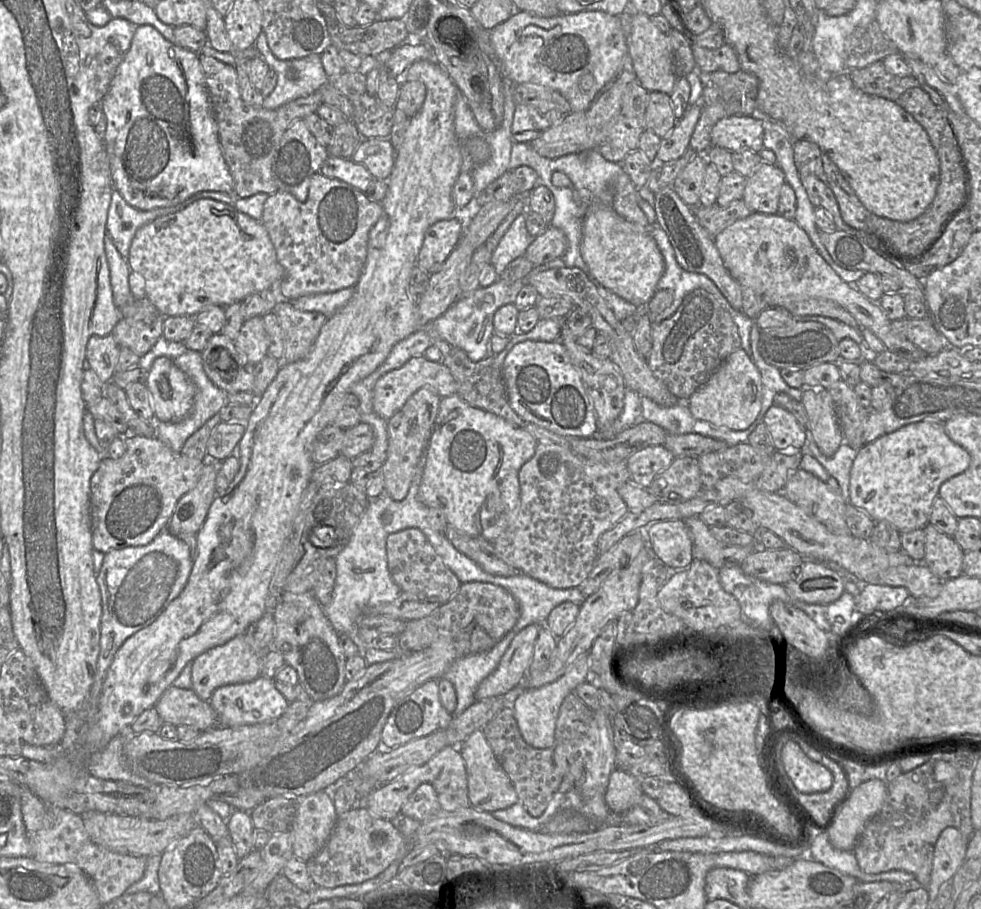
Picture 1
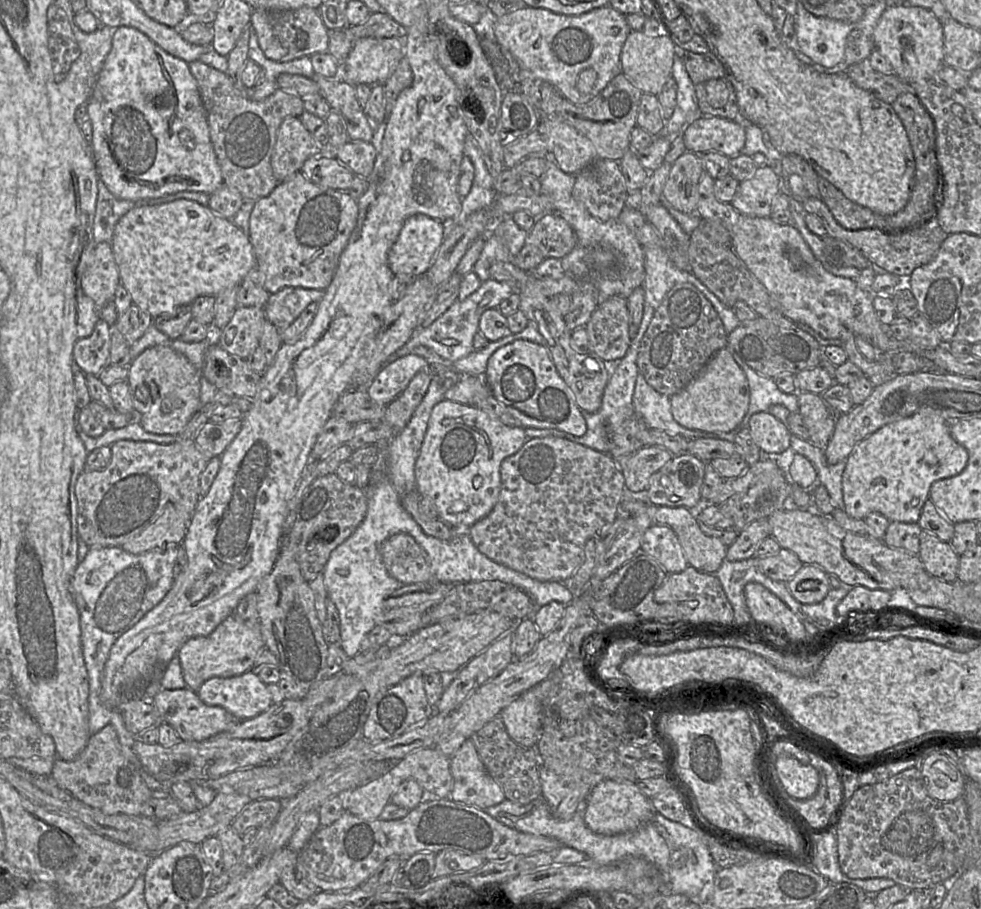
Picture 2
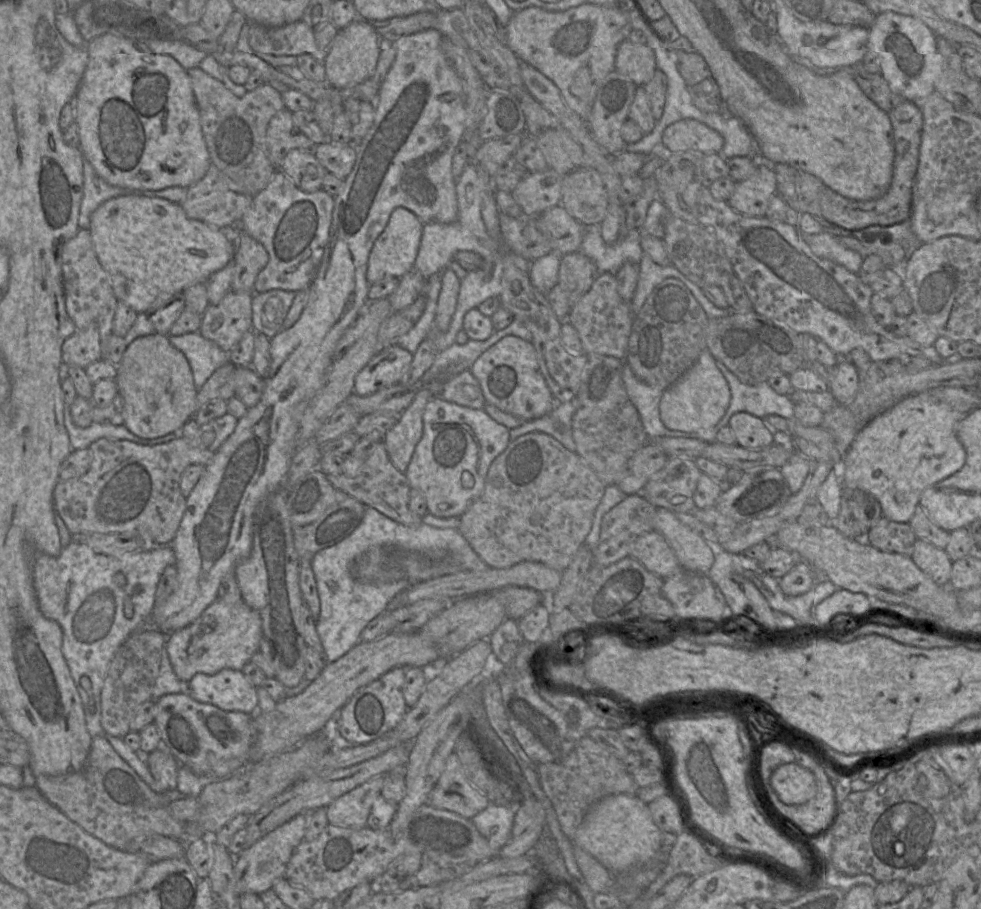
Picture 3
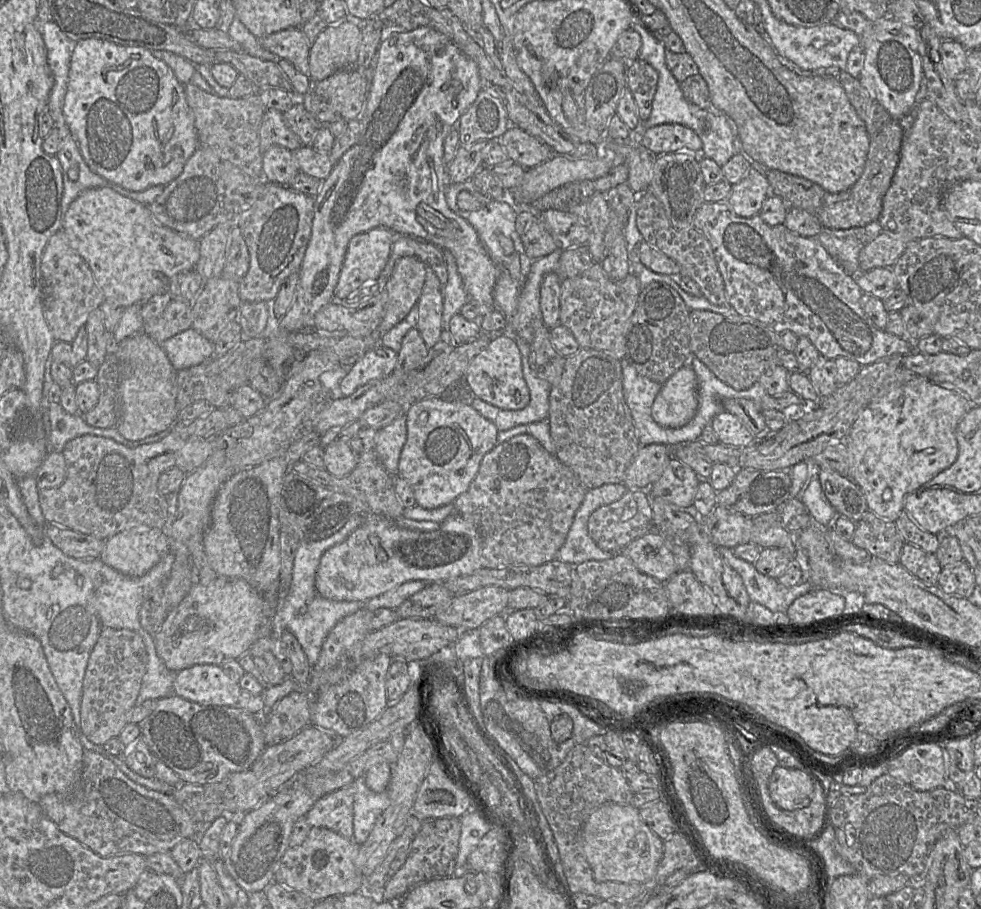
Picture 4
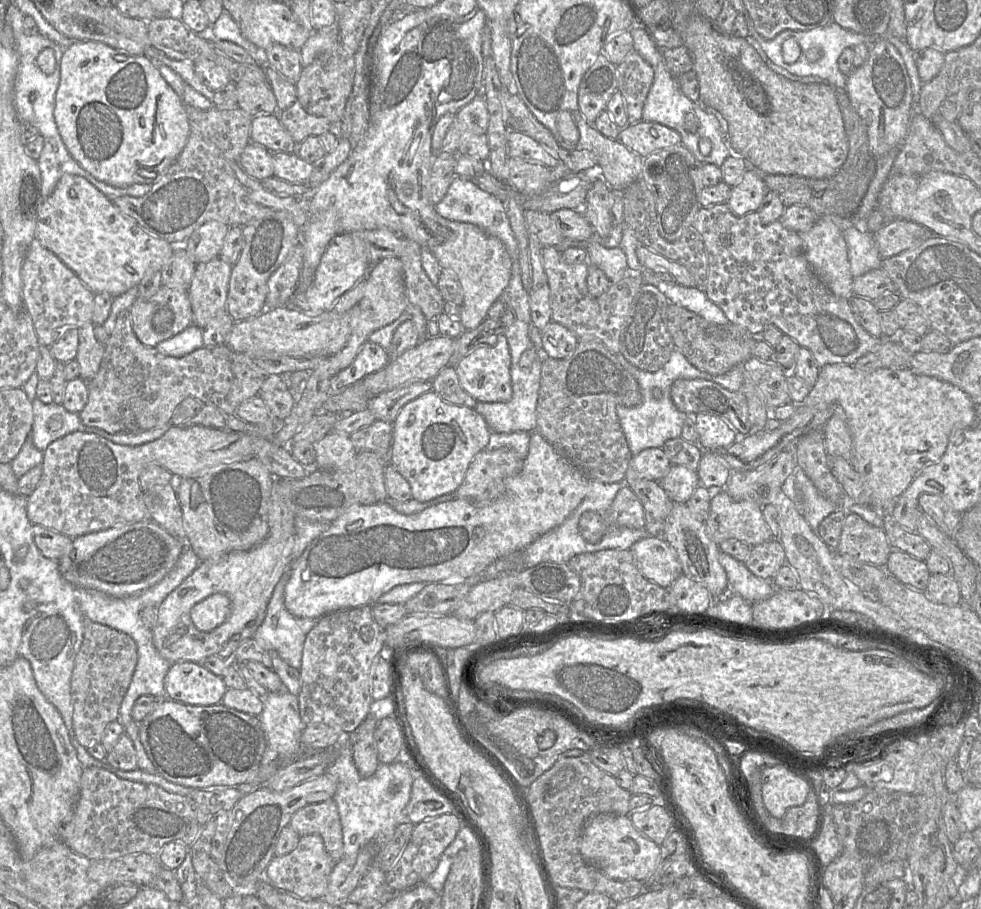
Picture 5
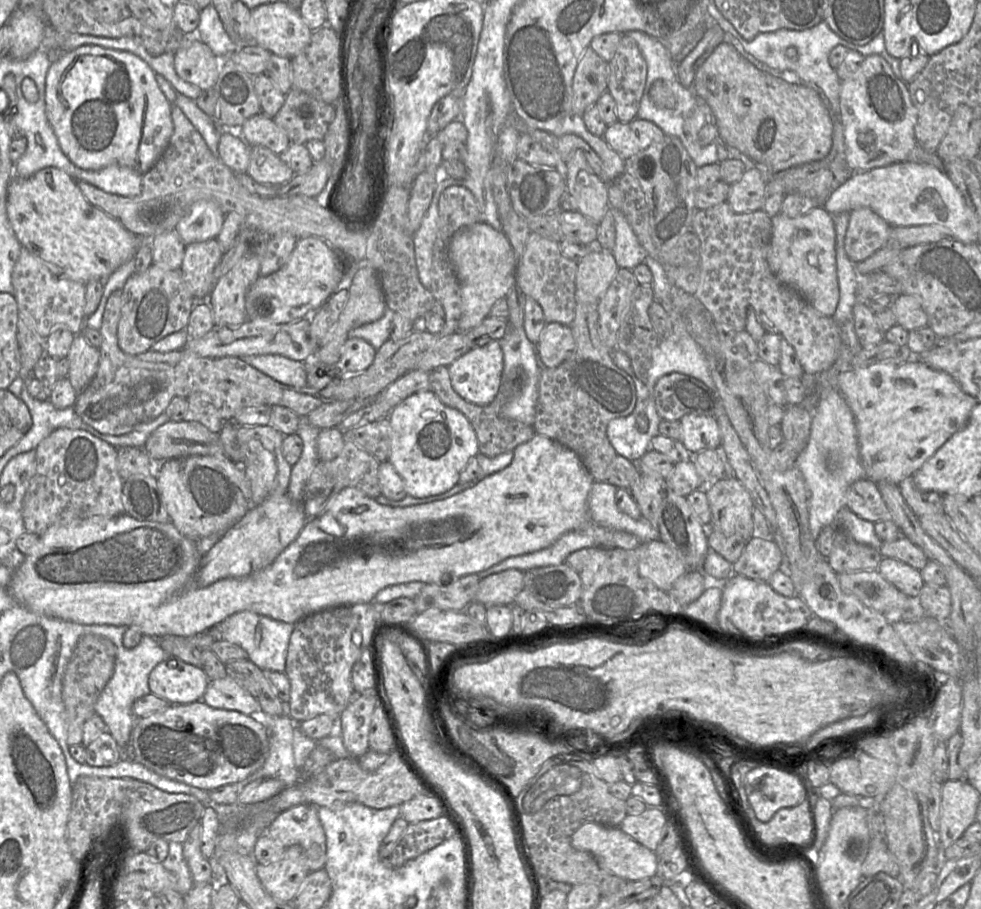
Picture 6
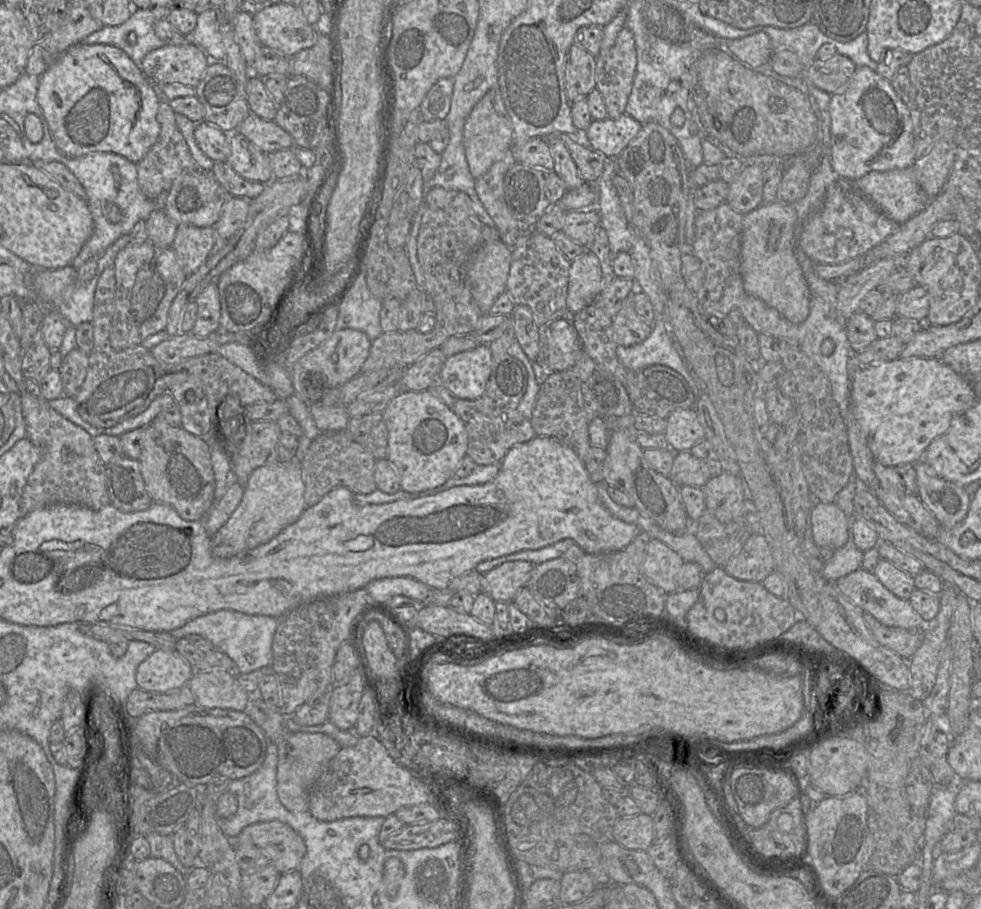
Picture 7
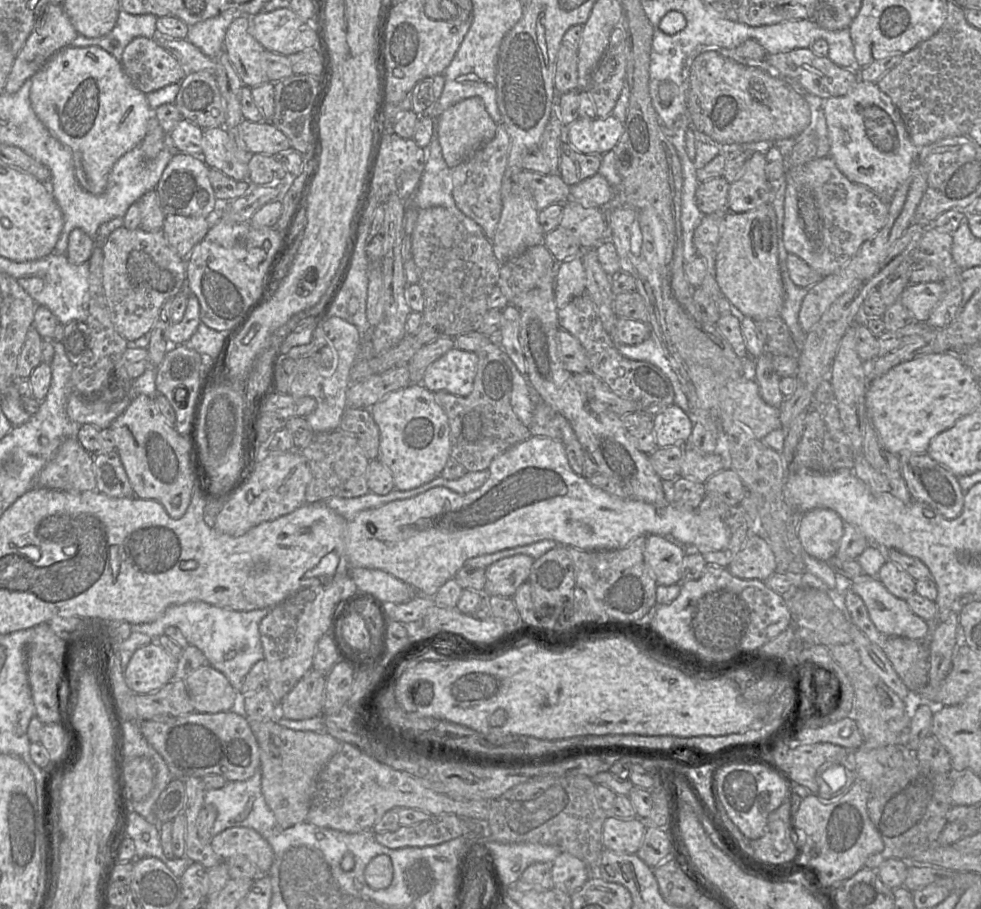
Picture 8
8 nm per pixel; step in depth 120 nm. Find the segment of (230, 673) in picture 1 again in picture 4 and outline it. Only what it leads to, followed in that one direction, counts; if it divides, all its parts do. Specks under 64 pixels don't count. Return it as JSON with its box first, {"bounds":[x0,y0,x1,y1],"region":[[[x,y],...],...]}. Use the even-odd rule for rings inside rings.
{"bounds":[153,577,271,672],"region":[[[217,577],[207,585],[201,583],[194,585],[180,604],[168,612],[161,629],[153,639],[157,654],[167,668],[172,672],[179,672],[194,665],[221,665],[227,661],[238,660],[249,654],[251,647],[259,638],[267,637],[270,633],[271,624],[267,625],[263,597],[244,580]]]}

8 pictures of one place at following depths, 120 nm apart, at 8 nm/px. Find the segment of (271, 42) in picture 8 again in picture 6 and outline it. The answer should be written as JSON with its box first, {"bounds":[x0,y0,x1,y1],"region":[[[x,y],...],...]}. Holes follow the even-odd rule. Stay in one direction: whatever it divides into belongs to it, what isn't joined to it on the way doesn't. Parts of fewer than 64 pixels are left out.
{"bounds":[251,2,313,58],"region":[[[285,2],[260,5],[251,10],[253,42],[284,58],[297,56],[311,41],[313,31],[298,10]]]}

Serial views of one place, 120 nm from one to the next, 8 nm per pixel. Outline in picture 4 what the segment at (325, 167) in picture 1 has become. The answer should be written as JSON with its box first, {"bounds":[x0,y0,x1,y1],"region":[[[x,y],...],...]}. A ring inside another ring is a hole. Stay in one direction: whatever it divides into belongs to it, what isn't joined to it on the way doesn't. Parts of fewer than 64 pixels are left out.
{"bounds":[263,146,300,186],"region":[[[272,146],[263,152],[263,177],[266,182],[287,186],[300,172],[293,152]]]}

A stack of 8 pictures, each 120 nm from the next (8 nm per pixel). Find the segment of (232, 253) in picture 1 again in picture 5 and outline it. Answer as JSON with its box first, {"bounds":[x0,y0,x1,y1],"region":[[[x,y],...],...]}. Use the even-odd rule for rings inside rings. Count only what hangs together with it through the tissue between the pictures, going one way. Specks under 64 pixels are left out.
{"bounds":[35,173,175,297],"region":[[[64,173],[59,179],[56,187],[48,196],[45,203],[40,208],[38,221],[35,229],[35,239],[46,249],[54,253],[68,268],[70,268],[80,278],[80,280],[95,294],[108,293],[113,297],[127,292],[129,289],[137,286],[145,277],[159,273],[164,264],[169,260],[175,250],[175,245],[164,239],[154,237],[140,227],[132,218],[124,215],[103,192],[98,190],[85,178],[79,175]]]}

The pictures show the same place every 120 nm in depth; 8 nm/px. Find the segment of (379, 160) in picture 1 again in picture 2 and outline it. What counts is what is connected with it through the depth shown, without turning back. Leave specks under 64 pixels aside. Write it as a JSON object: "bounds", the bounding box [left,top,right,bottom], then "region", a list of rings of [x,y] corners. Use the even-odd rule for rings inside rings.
{"bounds":[335,141,377,179],"region":[[[349,141],[337,150],[335,158],[356,176],[366,179],[373,170],[376,155],[377,149],[371,141]]]}

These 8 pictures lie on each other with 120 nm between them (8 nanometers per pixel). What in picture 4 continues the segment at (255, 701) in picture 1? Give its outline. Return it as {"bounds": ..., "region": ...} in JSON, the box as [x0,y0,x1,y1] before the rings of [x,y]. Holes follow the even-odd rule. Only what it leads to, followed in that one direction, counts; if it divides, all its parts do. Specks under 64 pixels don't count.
{"bounds":[174,664,242,706],"region":[[[200,664],[175,673],[174,692],[200,705],[237,706],[242,689],[220,665]]]}

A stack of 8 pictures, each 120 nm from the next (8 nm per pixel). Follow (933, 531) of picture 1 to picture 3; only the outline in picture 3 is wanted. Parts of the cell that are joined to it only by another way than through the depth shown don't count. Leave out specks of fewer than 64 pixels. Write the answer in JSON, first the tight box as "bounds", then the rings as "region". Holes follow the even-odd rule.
{"bounds":[913,539,952,586],"region":[[[916,539],[913,562],[939,586],[949,586],[952,561],[944,549],[937,548],[921,539]]]}

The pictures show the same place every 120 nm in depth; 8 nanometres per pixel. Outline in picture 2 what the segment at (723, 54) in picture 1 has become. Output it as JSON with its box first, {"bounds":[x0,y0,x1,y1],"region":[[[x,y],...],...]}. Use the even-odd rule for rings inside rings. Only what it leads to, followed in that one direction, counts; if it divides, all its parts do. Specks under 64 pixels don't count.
{"bounds":[676,43,726,85],"region":[[[676,43],[676,57],[681,59],[691,81],[695,85],[711,79],[726,77],[725,66],[717,55],[711,51],[698,54],[679,48]]]}

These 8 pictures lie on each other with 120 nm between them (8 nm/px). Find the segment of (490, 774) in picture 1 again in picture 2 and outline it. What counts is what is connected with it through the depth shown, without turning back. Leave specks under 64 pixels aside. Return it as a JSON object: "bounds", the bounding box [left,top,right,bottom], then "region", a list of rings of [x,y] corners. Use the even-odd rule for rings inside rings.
{"bounds":[449,738,505,810],"region":[[[470,738],[450,757],[450,770],[453,788],[449,799],[481,810],[505,800],[503,790],[487,772]]]}

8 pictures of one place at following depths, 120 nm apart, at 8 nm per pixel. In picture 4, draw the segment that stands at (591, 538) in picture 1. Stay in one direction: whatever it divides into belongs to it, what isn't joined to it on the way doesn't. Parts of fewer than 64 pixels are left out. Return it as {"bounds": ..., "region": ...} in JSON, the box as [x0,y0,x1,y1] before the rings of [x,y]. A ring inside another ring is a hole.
{"bounds":[453,435,587,568],"region":[[[519,435],[497,444],[483,457],[469,488],[453,502],[454,513],[475,527],[479,536],[482,568],[538,566],[556,559],[586,492],[587,489],[573,471],[543,448],[534,437]]]}

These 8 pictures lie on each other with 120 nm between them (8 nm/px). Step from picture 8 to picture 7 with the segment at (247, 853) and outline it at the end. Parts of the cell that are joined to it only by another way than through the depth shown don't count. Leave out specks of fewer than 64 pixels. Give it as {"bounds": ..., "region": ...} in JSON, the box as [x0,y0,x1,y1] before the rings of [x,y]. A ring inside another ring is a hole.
{"bounds":[228,820,305,874],"region":[[[277,820],[245,827],[236,838],[228,838],[234,848],[254,845],[281,874],[297,871],[305,853],[303,838],[289,825]]]}

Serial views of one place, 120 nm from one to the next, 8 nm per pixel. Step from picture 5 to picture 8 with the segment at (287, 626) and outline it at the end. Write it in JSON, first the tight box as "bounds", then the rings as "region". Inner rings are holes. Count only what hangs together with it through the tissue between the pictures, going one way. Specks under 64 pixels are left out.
{"bounds":[128,601,271,717],"region":[[[193,601],[170,606],[161,617],[153,622],[128,624],[132,632],[140,632],[150,638],[164,635],[165,629],[169,626],[178,628],[188,644],[198,648],[207,658],[208,665],[221,672],[237,691],[237,697],[230,711],[246,717],[243,704],[244,695],[239,694],[239,691],[252,666],[264,658],[259,624],[270,610],[271,608],[236,611],[202,601]]]}

